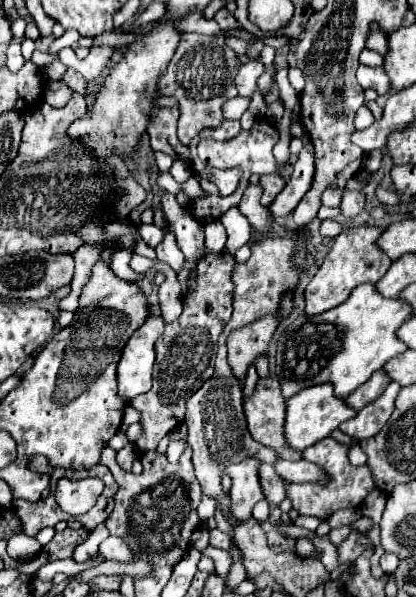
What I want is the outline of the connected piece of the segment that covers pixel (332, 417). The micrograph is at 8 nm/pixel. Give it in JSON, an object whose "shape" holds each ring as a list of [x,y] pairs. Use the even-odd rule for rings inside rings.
{"shape":[[[321,383],[321,385],[307,387],[307,389],[295,393],[291,399],[287,399],[287,419],[285,419],[287,443],[293,449],[303,451],[305,447],[329,437],[333,429],[337,429],[343,421],[347,421],[347,419],[351,419],[355,415],[357,413],[345,403],[345,399],[337,397],[333,393],[333,385],[331,383]]]}

